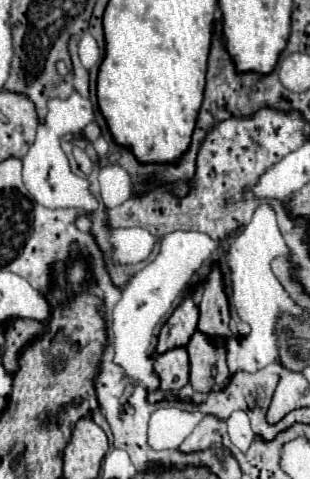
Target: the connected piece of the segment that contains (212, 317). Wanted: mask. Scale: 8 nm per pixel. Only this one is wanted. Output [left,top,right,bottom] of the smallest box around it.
[198,265,230,339]

